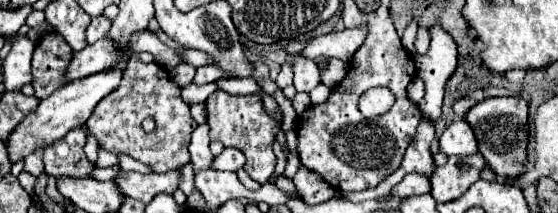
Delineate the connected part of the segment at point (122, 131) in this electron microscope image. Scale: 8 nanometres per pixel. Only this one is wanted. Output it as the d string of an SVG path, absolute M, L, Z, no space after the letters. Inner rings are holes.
M131 57L123 69L121 85L95 105L85 125L105 151L131 155L133 159L151 165L155 173L165 173L189 163L187 145L197 121L191 117L189 105L181 99L181 87L171 79L169 71L161 69L157 63L145 65L141 59ZM145 117L155 119L155 129L151 133L145 133L141 127Z

